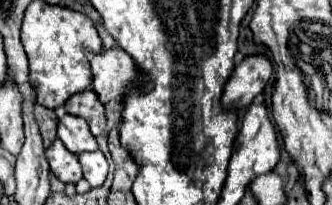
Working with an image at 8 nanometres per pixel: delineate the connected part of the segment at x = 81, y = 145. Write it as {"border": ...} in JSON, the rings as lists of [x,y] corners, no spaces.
{"border":[[[62,114],[58,122],[58,138],[72,154],[98,150],[96,138],[88,132],[88,124],[72,114]]]}

